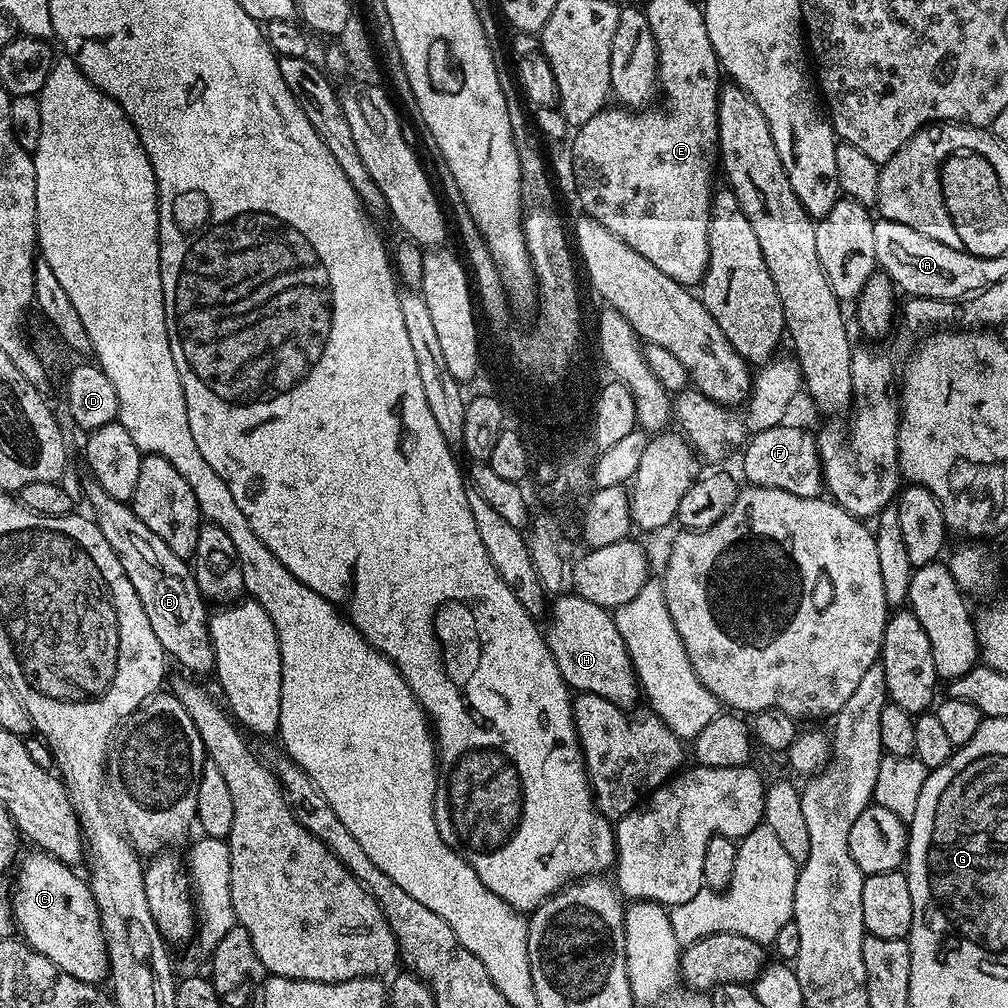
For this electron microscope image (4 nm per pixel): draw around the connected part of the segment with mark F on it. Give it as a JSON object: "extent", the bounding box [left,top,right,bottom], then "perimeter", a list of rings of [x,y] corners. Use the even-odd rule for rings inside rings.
{"extent":[744,422,825,498],"perimeter":[[[783,422],[772,429],[764,429],[744,444],[744,476],[749,485],[777,488],[796,494],[798,498],[814,498],[825,491],[824,467],[820,464],[820,448],[816,436],[804,428]]]}

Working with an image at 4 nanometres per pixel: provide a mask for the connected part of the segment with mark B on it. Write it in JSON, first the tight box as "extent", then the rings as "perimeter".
{"extent":[84,478,216,673],"perimeter":[[[91,478],[85,480],[84,496],[92,507],[91,515],[102,530],[106,542],[110,542],[110,550],[118,554],[118,562],[122,562],[122,570],[126,578],[130,578],[130,586],[134,586],[134,594],[138,594],[138,602],[142,602],[142,610],[146,610],[146,618],[150,618],[150,627],[158,637],[158,642],[162,642],[165,653],[171,659],[173,656],[182,667],[189,668],[189,670],[184,669],[189,673],[211,673],[216,667],[216,651],[208,633],[210,614],[208,610],[204,610],[206,599],[200,593],[189,561],[185,557],[174,554],[174,550],[170,550],[170,546],[166,546],[166,542],[162,542],[162,538],[158,538],[158,534],[154,534],[154,530],[150,530],[150,526],[146,526],[146,522],[142,522],[142,518],[138,518],[138,514],[134,514],[125,501],[110,498],[110,494],[106,494],[106,490],[102,490],[102,486],[98,486],[96,480]]]}

